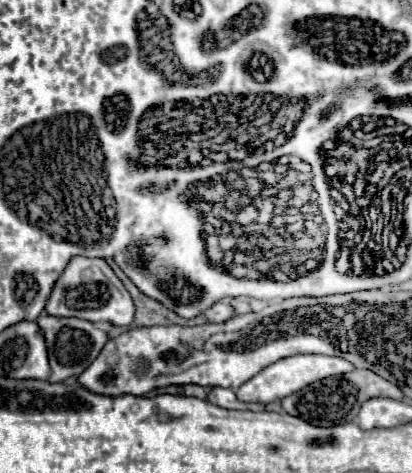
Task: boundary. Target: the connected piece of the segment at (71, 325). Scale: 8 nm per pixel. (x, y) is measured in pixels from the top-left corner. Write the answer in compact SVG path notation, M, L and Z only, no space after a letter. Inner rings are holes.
M43 312L37 318L37 324L41 326L45 340L47 340L49 364L51 364L49 382L63 382L71 376L79 376L81 372L85 372L85 368L97 358L99 350L109 340L103 330L95 328L91 322L81 320L81 318L61 318L61 316L51 316Z

